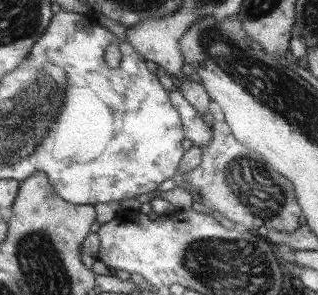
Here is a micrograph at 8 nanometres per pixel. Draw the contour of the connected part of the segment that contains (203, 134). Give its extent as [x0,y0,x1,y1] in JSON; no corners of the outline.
[169,89,211,148]

